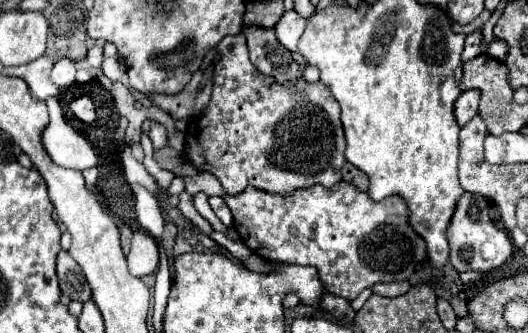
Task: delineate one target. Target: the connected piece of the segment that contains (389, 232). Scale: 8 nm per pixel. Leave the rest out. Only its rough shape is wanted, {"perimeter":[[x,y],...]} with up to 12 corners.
{"perimeter":[[346,181],[222,193],[266,261],[356,299],[410,279],[426,243],[398,195]]}

